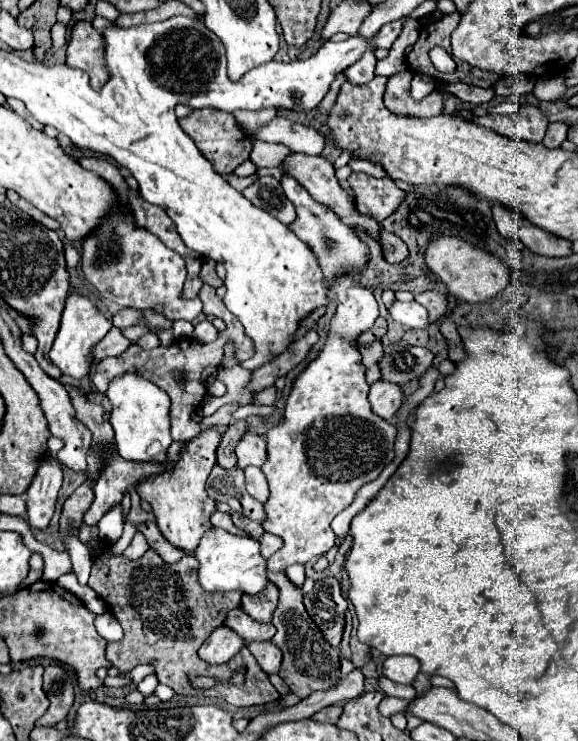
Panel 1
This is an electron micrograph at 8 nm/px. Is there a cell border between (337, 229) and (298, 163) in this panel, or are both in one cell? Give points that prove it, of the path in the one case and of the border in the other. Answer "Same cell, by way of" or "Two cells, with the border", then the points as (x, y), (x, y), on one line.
Two cells, with the border (285, 174), (293, 177), (316, 201), (330, 207), (332, 211), (335, 211), (340, 216), (340, 219), (343, 219), (350, 227), (355, 227), (356, 229)

